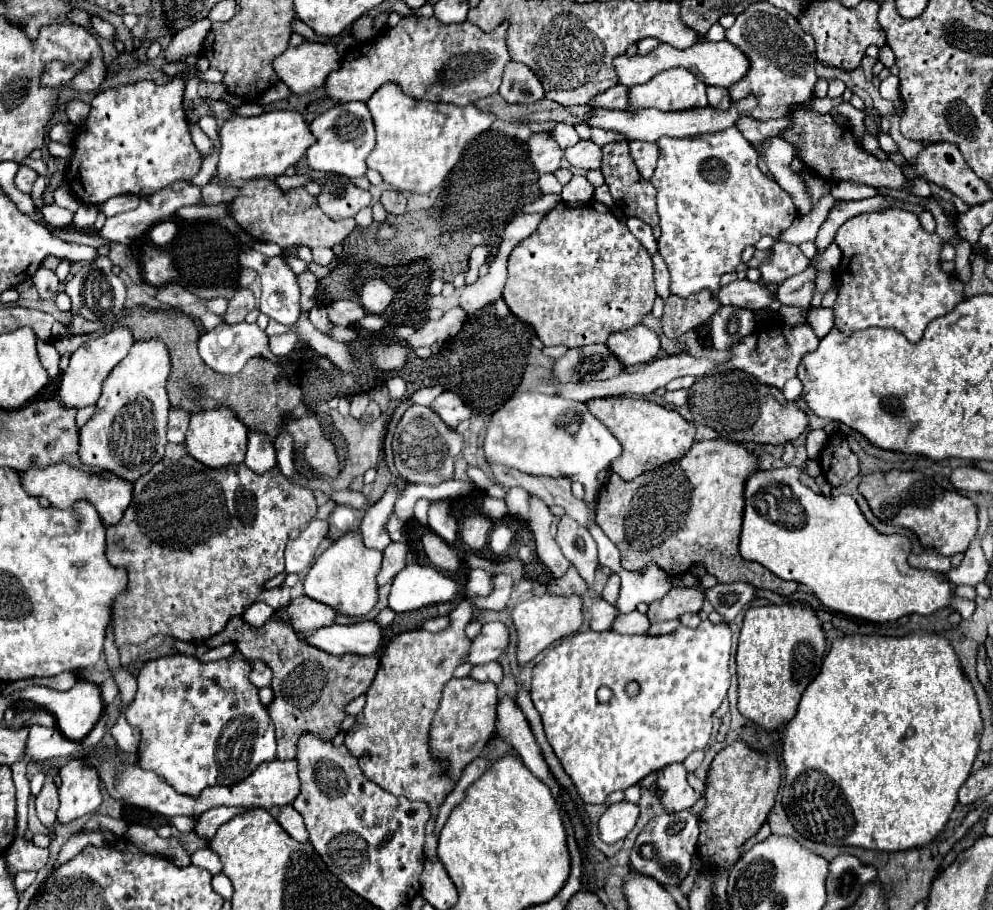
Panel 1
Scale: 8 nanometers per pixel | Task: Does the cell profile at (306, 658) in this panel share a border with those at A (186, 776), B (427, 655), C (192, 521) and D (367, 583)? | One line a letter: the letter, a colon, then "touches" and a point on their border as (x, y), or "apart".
A: touches (273, 729)
B: touches (375, 674)
C: touches (223, 628)
D: apart

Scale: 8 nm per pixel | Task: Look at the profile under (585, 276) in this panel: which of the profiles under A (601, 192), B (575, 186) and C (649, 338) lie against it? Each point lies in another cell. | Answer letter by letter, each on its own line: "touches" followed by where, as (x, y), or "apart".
A: touches (603, 204)
B: touches (576, 202)
C: touches (621, 330)

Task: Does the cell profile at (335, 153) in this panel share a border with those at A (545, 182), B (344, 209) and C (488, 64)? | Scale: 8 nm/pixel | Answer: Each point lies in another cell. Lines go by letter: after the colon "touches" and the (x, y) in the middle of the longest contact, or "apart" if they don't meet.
A: apart
B: touches (343, 174)
C: touches (352, 100)

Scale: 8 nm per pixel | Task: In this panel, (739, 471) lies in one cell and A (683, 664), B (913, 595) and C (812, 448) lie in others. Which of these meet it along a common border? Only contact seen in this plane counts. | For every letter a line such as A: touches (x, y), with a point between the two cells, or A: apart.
A: apart
B: touches (739, 540)
C: apart

